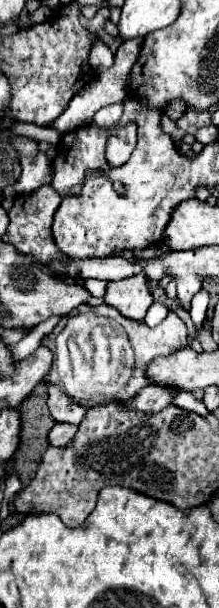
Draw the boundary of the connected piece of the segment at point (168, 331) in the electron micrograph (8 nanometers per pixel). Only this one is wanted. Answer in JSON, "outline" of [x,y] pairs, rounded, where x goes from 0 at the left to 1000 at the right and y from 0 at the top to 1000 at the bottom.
{"outline":[[[466,497],[457,503],[438,503],[429,513],[457,513],[466,520],[493,520],[493,523],[530,526],[548,536],[566,536],[566,543],[575,543],[575,549],[584,549],[584,559],[594,559],[594,566],[603,566],[603,576],[612,576],[612,582],[621,582],[621,605],[612,605],[612,615],[603,615],[594,628],[584,628],[584,632],[557,638],[557,645],[548,645],[557,658],[594,658],[630,641],[648,641],[658,635],[685,635],[685,625],[667,622],[667,602],[676,602],[685,592],[703,592],[712,586],[767,586],[767,582],[785,582],[785,579],[804,579],[804,576],[849,572],[849,566],[858,566],[858,559],[849,559],[849,556],[858,556],[849,533],[813,523],[804,513],[767,516],[776,523],[758,523],[758,526],[749,526],[740,533],[721,533],[712,539],[676,539],[658,530],[612,530],[612,526],[566,523],[530,507],[511,507],[511,503],[475,500],[475,497]]]}

